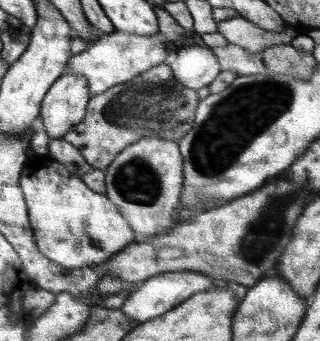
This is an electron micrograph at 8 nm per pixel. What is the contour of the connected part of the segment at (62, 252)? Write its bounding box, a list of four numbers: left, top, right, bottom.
[23,160,135,269]

